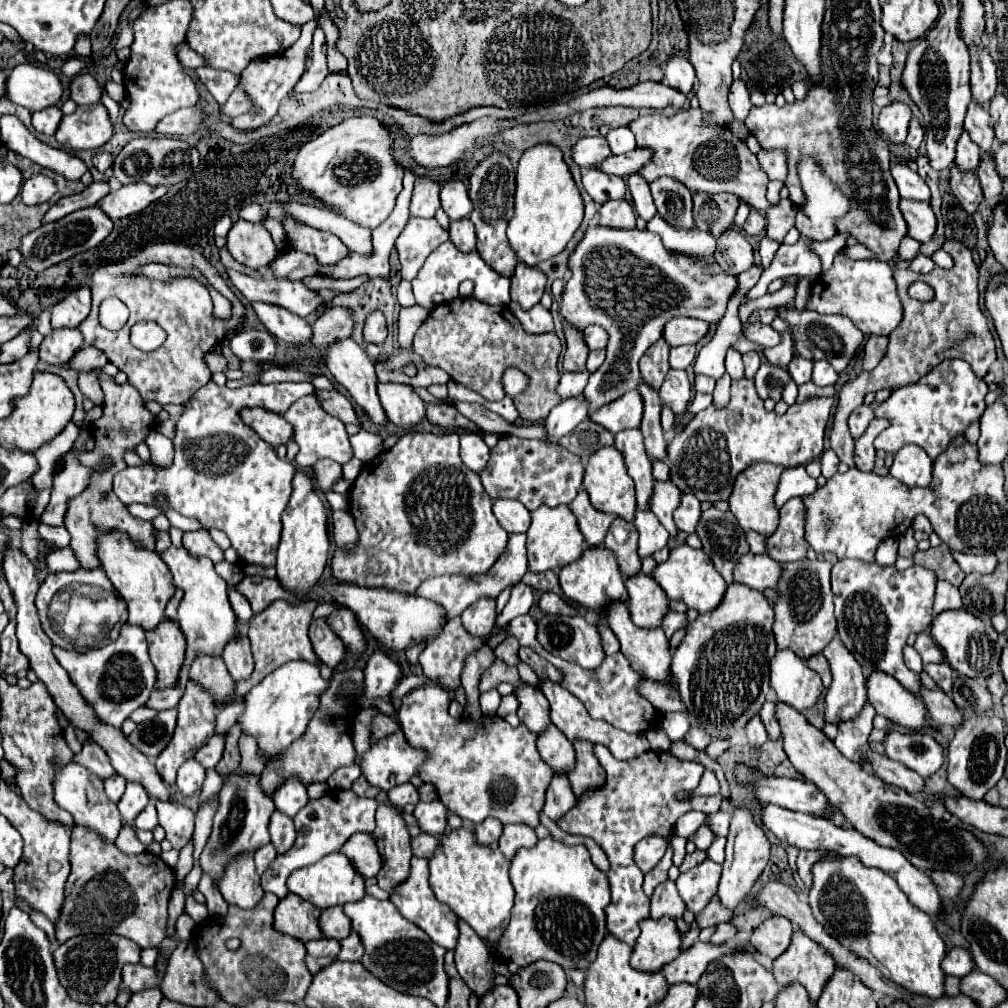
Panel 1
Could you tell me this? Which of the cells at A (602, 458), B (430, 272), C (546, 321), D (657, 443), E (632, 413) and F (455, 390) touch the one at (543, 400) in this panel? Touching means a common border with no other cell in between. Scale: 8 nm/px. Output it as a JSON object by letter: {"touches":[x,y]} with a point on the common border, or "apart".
{"A":"apart","B":{"touches":[488,303]},"C":{"touches":[523,326]},"D":"apart","E":"apart","F":{"touches":[468,388]}}

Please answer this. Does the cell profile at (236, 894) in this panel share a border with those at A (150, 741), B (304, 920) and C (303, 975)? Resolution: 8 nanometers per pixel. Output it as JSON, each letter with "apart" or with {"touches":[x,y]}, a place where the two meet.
{"A":"apart","B":"apart","C":{"touches":[249,908]}}

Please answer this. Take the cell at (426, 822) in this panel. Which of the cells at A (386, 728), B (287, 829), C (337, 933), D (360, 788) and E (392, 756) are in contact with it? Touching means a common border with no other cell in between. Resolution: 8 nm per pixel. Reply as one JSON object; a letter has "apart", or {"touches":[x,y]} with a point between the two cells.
{"A":"apart","B":"apart","C":"apart","D":"apart","E":"apart"}

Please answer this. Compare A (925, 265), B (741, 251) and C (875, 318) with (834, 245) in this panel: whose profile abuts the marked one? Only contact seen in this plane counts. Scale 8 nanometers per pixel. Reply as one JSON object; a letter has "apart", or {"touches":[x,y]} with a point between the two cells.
{"A":"apart","B":"apart","C":{"touches":[831,264]}}

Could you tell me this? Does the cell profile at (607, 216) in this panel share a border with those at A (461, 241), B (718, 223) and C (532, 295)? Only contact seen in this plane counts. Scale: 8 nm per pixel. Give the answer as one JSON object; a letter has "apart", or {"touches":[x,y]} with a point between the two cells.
{"A":"apart","B":"apart","C":"apart"}

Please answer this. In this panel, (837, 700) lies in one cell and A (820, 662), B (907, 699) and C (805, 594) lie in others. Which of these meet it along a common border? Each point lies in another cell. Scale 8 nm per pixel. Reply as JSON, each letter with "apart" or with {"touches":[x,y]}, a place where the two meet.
{"A":{"touches":[829,667]},"B":{"touches":[865,687]},"C":{"touches":[828,643]}}

